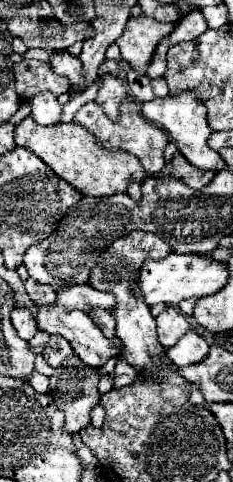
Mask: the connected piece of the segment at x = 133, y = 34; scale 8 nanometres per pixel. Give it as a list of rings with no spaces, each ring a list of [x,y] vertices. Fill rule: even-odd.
[[[148,16],[130,18],[122,36],[118,38],[118,46],[122,58],[140,74],[146,74],[148,64],[154,58],[156,46],[176,28],[174,22],[158,22]]]

